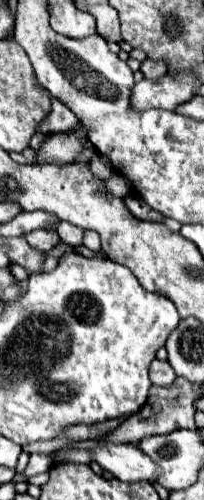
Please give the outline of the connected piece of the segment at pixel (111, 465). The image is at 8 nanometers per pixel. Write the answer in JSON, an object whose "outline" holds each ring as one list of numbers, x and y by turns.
{"outline":[[104,443,92,449,94,461,114,473,120,481,136,483,136,481,156,481,160,477,160,467,144,455,136,445,114,445]]}

